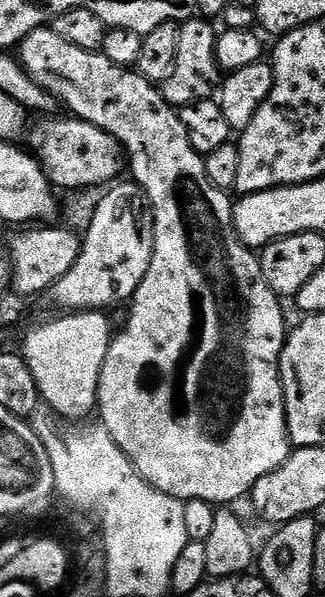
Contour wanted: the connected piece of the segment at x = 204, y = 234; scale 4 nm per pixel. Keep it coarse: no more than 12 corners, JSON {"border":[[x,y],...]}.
{"border":[[50,26],[32,81],[109,133],[155,248],[97,415],[231,505],[293,450],[289,326],[233,199],[138,70]]}

